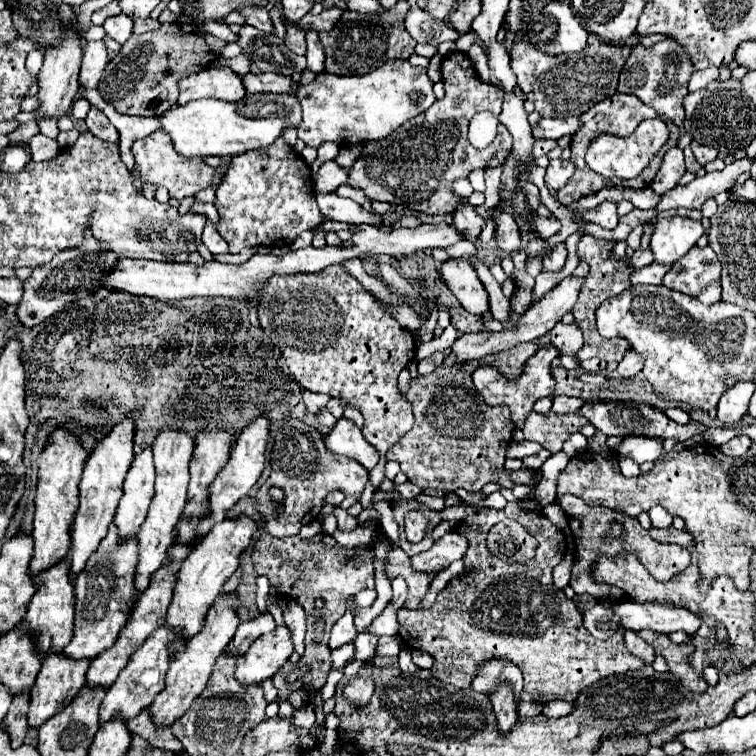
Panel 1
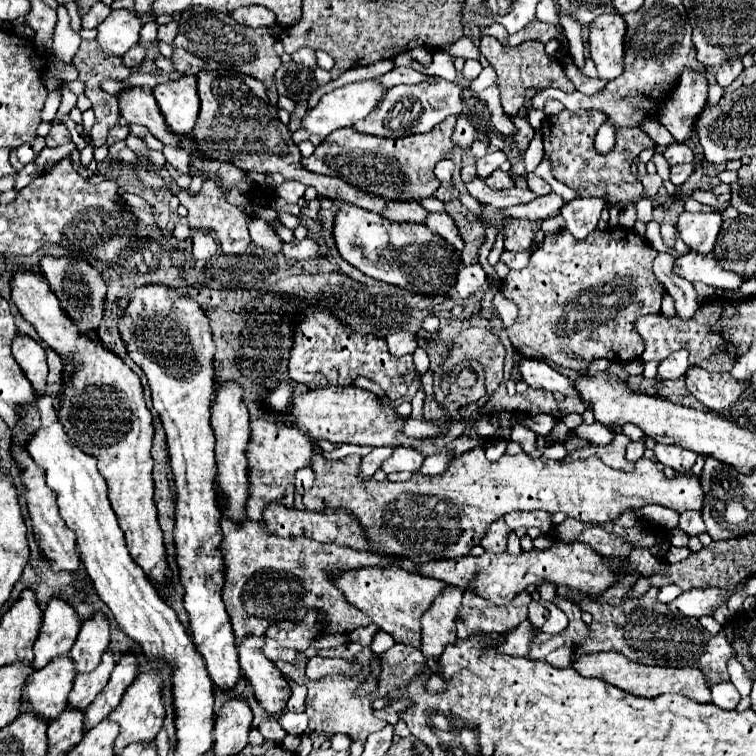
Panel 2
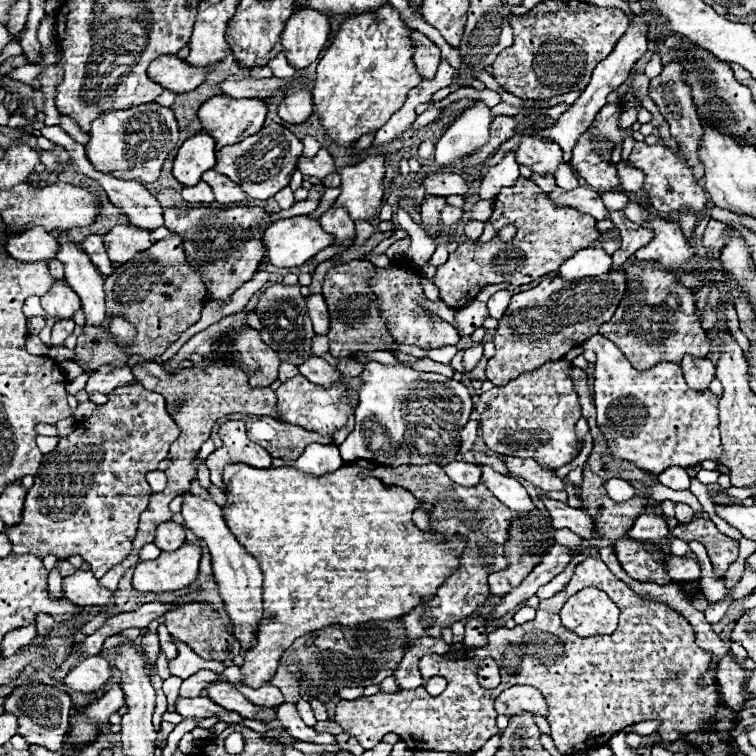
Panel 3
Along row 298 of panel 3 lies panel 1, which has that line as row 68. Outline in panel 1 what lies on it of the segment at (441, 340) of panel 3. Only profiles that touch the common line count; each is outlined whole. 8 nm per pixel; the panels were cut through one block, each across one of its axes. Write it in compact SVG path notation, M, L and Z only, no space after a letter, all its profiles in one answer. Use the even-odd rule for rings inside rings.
M390 60L364 76L318 74L310 84L300 86L296 94L302 104L298 138L312 148L324 142L344 146L386 138L400 124L426 112L434 104L432 86L434 82L426 70L412 66L408 60Z

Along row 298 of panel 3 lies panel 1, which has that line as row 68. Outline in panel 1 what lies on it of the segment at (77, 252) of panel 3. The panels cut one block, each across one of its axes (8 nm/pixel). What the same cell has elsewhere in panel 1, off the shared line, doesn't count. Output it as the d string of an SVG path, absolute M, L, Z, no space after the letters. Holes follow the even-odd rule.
M86 42L82 68L80 68L80 84L88 88L96 88L98 78L102 76L106 64L108 64L108 56L104 42Z

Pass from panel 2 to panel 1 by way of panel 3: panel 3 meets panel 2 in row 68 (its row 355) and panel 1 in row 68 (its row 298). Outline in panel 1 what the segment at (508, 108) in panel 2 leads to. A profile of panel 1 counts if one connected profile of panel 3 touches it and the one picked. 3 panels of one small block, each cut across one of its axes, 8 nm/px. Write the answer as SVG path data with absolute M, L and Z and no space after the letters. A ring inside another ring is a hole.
M518 36L512 42L510 68L518 78L520 90L536 106L540 116L580 116L592 104L588 92L600 92L600 100L616 94L618 74L630 56L630 46L610 44L596 36L588 36L588 44L578 54L544 54L536 50L526 36Z

